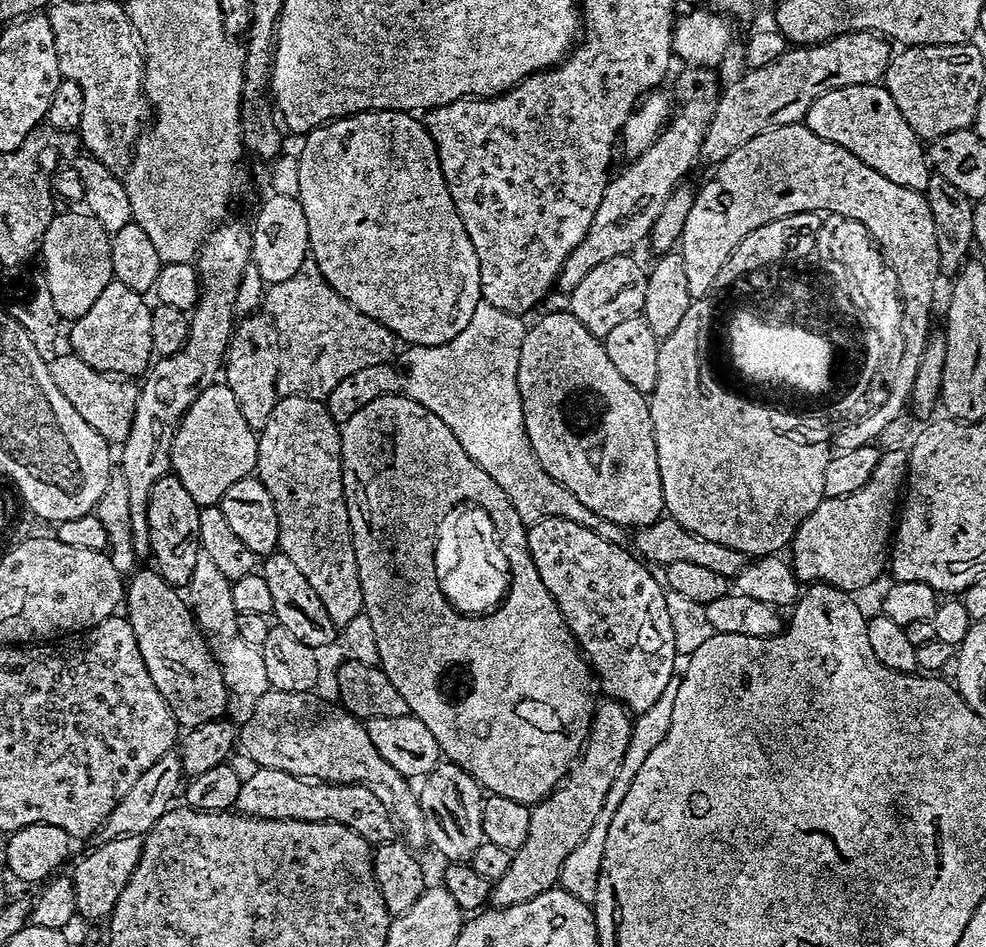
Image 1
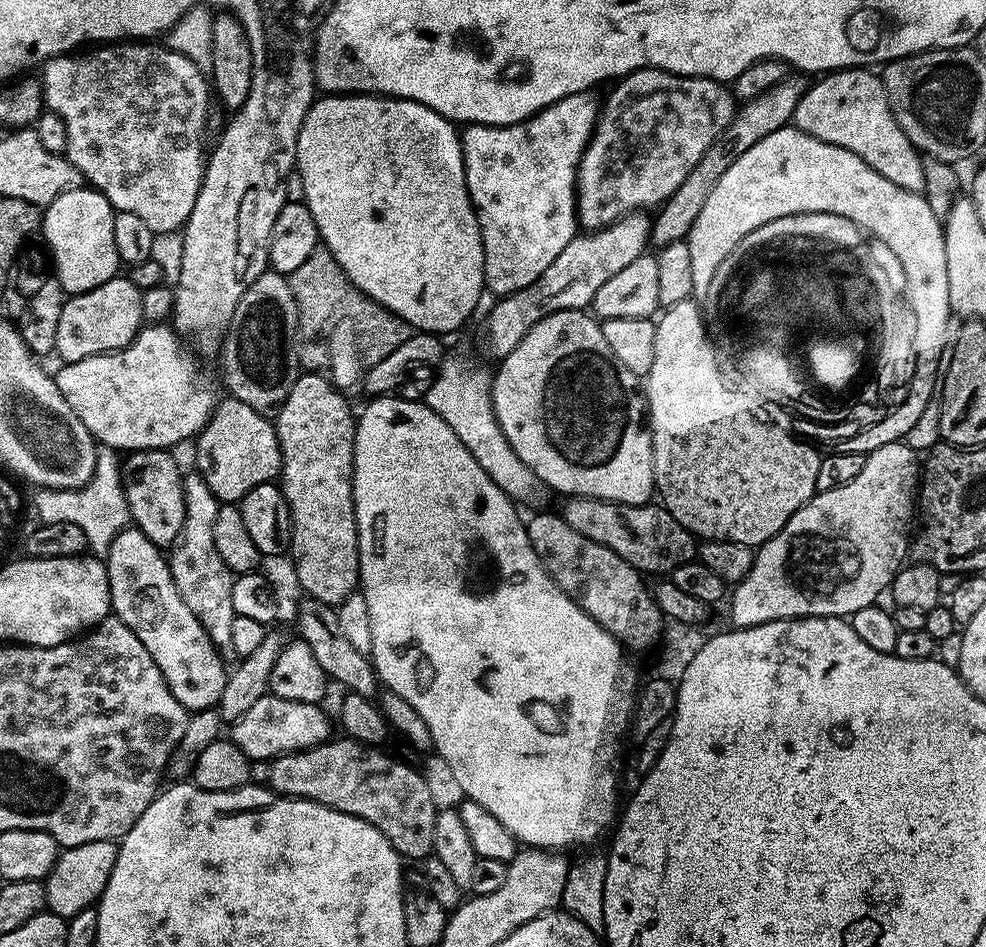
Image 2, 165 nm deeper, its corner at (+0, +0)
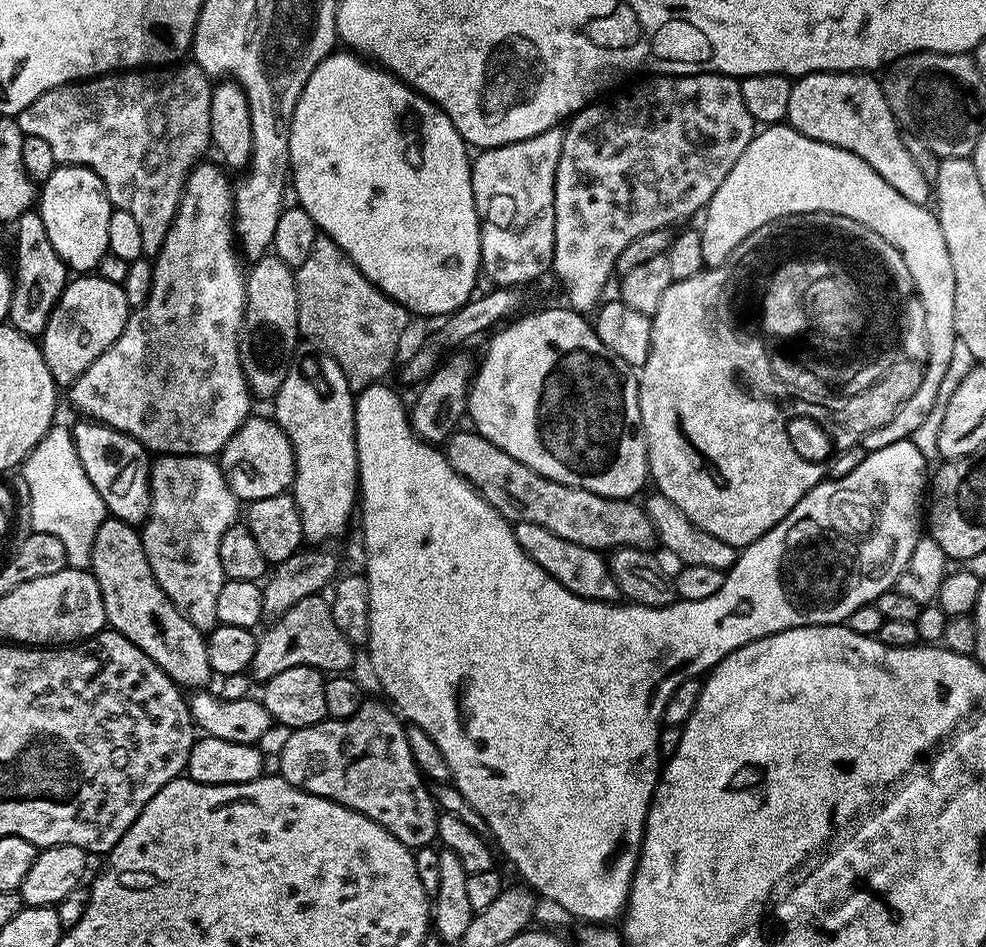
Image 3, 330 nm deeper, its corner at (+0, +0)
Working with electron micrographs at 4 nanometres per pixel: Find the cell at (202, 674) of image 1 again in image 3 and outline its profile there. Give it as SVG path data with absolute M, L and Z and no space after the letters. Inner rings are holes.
M109 518L98 526L98 534L94 534L92 547L92 563L90 571L96 577L107 623L117 632L121 632L134 646L143 650L156 665L170 677L181 689L200 690L205 687L208 679L213 679L214 673L208 661L208 641L201 629L194 627L180 611L172 605L168 597L152 577L150 562L144 553L144 541L141 533L135 527L115 518Z

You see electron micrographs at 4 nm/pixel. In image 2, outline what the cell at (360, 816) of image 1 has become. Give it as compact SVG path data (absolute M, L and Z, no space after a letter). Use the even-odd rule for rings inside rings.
M343 738L319 744L316 748L305 748L303 752L288 752L271 761L270 778L267 787L277 796L290 796L293 800L313 800L327 808L362 818L374 825L399 852L401 857L417 862L423 861L433 851L432 839L438 813L434 799L430 798L429 787L423 775L408 764L395 760L392 756L380 752L379 747L361 744L359 740Z

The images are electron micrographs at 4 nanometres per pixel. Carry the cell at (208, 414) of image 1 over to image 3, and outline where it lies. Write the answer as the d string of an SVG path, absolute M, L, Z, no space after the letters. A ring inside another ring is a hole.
M255 416L245 420L218 453L222 474L240 502L285 495L295 482L295 450L287 434L274 419Z

